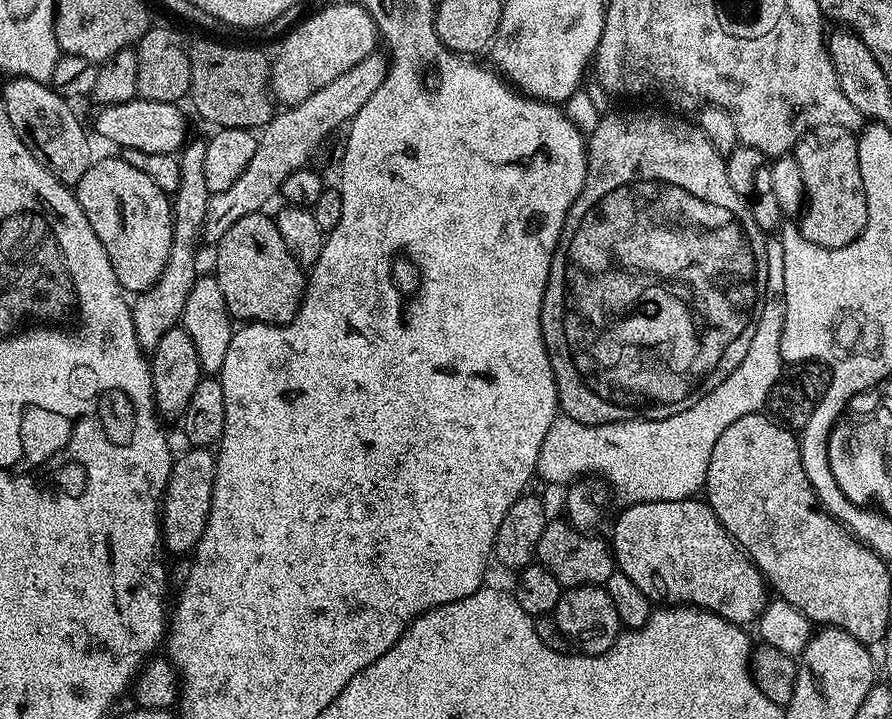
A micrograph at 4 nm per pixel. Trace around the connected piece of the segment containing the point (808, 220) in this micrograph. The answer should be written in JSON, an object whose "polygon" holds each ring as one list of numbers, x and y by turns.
{"polygon":[[808,133,796,144,792,154,802,174,805,201,798,227,804,240,828,249,848,245,865,228,865,187,858,168,858,154,855,139,840,136,826,140,815,133]]}

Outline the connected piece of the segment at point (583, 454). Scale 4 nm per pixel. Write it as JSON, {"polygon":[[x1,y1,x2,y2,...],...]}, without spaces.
{"polygon":[[772,234,765,239,764,261,766,262,764,303,760,305,760,314,756,317,756,329,754,338,750,338,750,350,746,350,746,358,738,362,736,369,721,384,714,386,714,390,710,390,706,398,698,398,694,406,686,406,686,410,678,410,678,414,670,414,670,418,661,420,619,420,613,424,583,424,569,416,557,415,546,438,542,438,542,448,538,450,536,476,539,479,549,480,552,484,568,486,577,478,599,474,606,478,614,492,614,487,616,487,616,492,624,499,625,505,674,502,695,497,706,482,706,470,710,466,710,450,714,450,714,442,718,442,718,438,722,438,724,431,733,422,738,422,738,418,746,418,746,414,759,412,767,405,770,390,782,377,780,368,785,367,780,353,780,343,782,342,782,326,786,318,786,298,784,297,786,278,779,235]]}

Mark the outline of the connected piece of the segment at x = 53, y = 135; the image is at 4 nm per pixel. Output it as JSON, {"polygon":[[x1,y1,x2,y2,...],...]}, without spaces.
{"polygon":[[14,76,5,81,2,98,6,102,6,114,10,118,10,126,14,126,26,150,30,150,30,154,34,154,38,162,42,162,42,166,46,166,46,170,54,173,63,184,75,186,89,164,93,163,94,155,92,156,92,148,88,145,88,132,84,129,83,122,76,117,75,110,71,108,73,105,48,84,34,82,34,78]]}

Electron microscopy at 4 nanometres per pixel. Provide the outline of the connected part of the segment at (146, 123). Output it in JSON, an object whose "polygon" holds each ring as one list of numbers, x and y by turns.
{"polygon":[[139,98,121,104,106,104,99,109,101,112,96,116,96,132,102,139,117,144,117,149,120,150,129,148,130,150,146,150,146,154,176,154,184,147,190,136,188,124,178,109,176,104,150,102]]}

